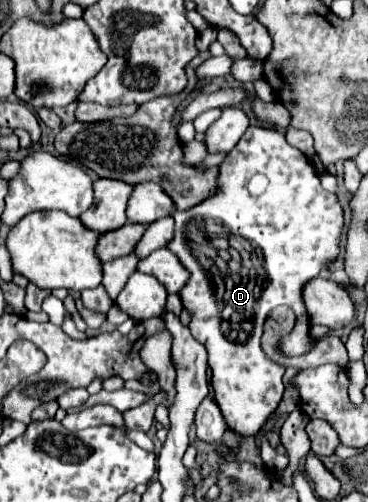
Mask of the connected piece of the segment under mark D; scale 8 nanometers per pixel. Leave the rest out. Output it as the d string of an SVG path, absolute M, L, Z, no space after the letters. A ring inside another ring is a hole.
M249 127L247 133L243 135L243 139L235 145L233 151L229 151L229 153L225 155L223 163L219 165L219 179L217 179L217 187L215 187L213 195L209 195L207 199L203 199L203 203L191 207L191 209L187 209L187 211L175 211L173 217L175 217L175 235L173 235L173 239L171 239L171 245L167 245L167 249L175 251L175 255L179 255L179 261L183 263L183 267L187 267L187 271L191 271L191 279L187 281L187 287L183 287L183 291L179 291L179 297L181 297L183 307L185 307L185 309L189 311L189 315L191 315L191 321L189 321L191 335L193 335L199 343L203 343L205 349L207 349L207 355L209 355L207 363L209 363L209 369L211 369L211 373L213 373L213 377L211 377L211 387L213 387L215 403L219 405L219 409L221 409L221 413L223 413L227 425L229 425L235 433L239 433L239 435L255 435L255 433L259 431L259 427L263 425L263 421L265 421L265 419L275 411L275 407L281 403L283 389L285 389L285 387L283 387L283 373L285 373L286 368L275 365L273 361L269 361L269 359L263 355L263 351L261 351L263 319L265 319L265 317L269 315L269 311L275 309L277 305L289 305L289 307L295 311L295 315L297 315L295 327L297 327L297 329L307 329L307 327L309 327L309 321L307 321L307 307L305 307L305 303L303 303L303 283L309 283L313 277L317 277L319 271L321 271L321 265L323 265L327 259L337 257L337 253L339 253L339 245L337 245L337 243L339 243L339 233L341 233L341 227L343 227L343 211L341 211L341 205L339 205L339 201L335 199L333 193L329 193L329 191L325 191L325 189L321 187L321 183L319 183L319 179L317 179L317 173L315 173L315 169L311 167L309 159L307 159L299 149L291 147L291 145L285 141L285 135L283 135L281 131L277 131L277 129L265 129L265 127ZM197 219L213 219L213 221L219 221L219 223L223 223L233 235L239 235L239 237L247 239L247 241L255 247L255 251L251 251L249 263L227 259L227 261L225 261L227 267L217 267L215 263L211 265L209 259L203 259L201 253L197 253L197 247L195 247L195 223L197 223Z

